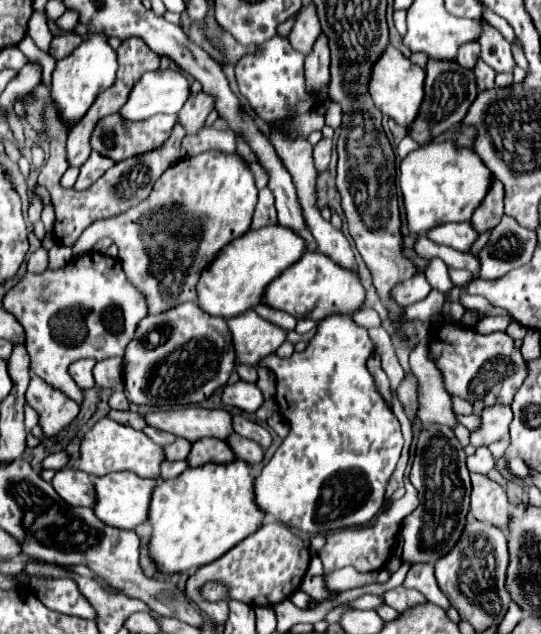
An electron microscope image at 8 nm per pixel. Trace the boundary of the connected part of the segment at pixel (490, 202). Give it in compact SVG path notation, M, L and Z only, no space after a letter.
M496 175L490 177L490 191L484 197L484 201L480 203L480 207L474 211L472 215L472 225L476 227L478 233L496 227L496 223L500 223L504 215L504 185L500 183L500 179L496 179Z

